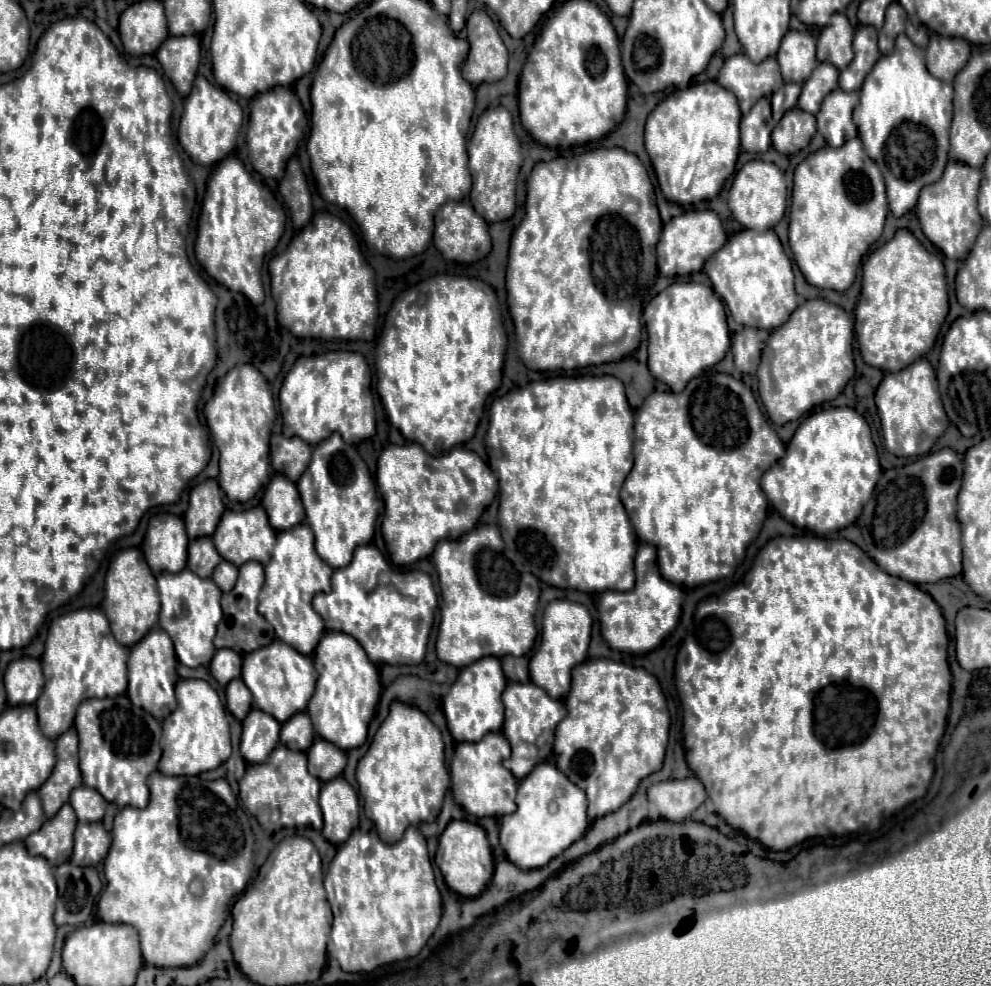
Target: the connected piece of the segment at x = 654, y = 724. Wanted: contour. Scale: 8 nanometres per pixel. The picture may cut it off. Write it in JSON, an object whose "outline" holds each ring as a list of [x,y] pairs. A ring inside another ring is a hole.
{"outline":[[[595,658],[579,664],[573,668],[573,680],[571,690],[565,698],[567,716],[557,726],[555,736],[555,764],[557,768],[573,782],[577,784],[589,800],[589,820],[597,820],[609,812],[615,812],[621,804],[625,804],[637,784],[657,772],[663,766],[663,756],[667,748],[667,736],[669,736],[669,710],[661,692],[661,686],[653,674],[649,674],[645,668],[627,666],[623,662],[613,662],[609,658]],[[593,742],[599,742],[603,748],[609,746],[609,752],[597,750]]]}

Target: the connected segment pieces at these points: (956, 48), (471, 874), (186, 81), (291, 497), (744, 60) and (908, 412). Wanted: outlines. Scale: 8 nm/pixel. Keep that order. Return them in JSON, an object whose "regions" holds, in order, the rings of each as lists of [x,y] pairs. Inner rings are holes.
{"regions":[[[[933,34],[925,50],[927,68],[939,80],[953,82],[955,74],[965,66],[965,60],[969,58],[969,50],[971,44],[963,38]]],[[[451,820],[439,838],[434,863],[439,866],[447,886],[465,898],[479,896],[493,876],[495,862],[487,834],[481,826],[467,820]]],[[[169,36],[157,50],[157,60],[165,76],[173,82],[181,96],[187,96],[199,66],[199,38],[197,36]]],[[[281,474],[271,476],[261,504],[269,516],[269,524],[273,524],[275,530],[289,530],[305,520],[297,486]]],[[[745,54],[727,58],[719,70],[717,82],[737,96],[743,114],[747,114],[759,98],[771,96],[783,86],[781,70],[775,58],[755,64]]],[[[921,358],[895,374],[885,374],[875,392],[875,404],[881,418],[885,446],[895,456],[921,456],[927,454],[937,438],[945,432],[949,420],[941,408],[941,396],[933,366]]]]}

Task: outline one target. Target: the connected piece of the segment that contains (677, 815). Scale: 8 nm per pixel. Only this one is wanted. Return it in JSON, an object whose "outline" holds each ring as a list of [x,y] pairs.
{"outline":[[[689,776],[683,780],[657,782],[657,784],[649,786],[647,796],[649,796],[649,802],[657,808],[661,818],[671,820],[671,822],[683,822],[687,816],[691,816],[691,812],[695,812],[705,802],[705,788],[697,776]]]}

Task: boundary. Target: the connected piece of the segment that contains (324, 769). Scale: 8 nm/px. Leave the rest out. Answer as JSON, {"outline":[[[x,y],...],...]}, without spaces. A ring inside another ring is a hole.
{"outline":[[[315,738],[315,742],[307,750],[307,758],[309,758],[309,774],[317,776],[323,782],[337,778],[347,764],[347,754],[341,752],[335,744],[329,744],[327,740],[321,738]]]}

